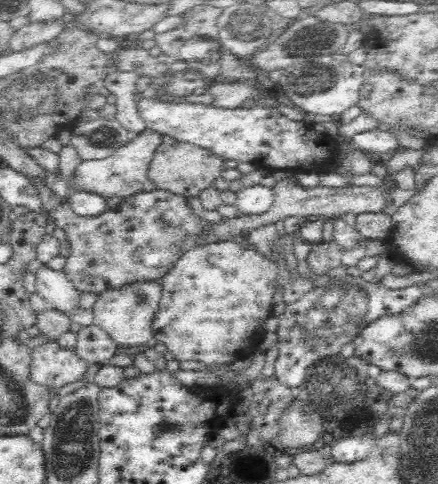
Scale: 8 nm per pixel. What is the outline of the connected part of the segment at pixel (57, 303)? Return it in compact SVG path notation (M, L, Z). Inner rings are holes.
M46 265L36 271L36 293L44 299L49 308L65 317L72 318L79 313L82 291L79 291L64 270L53 270Z

